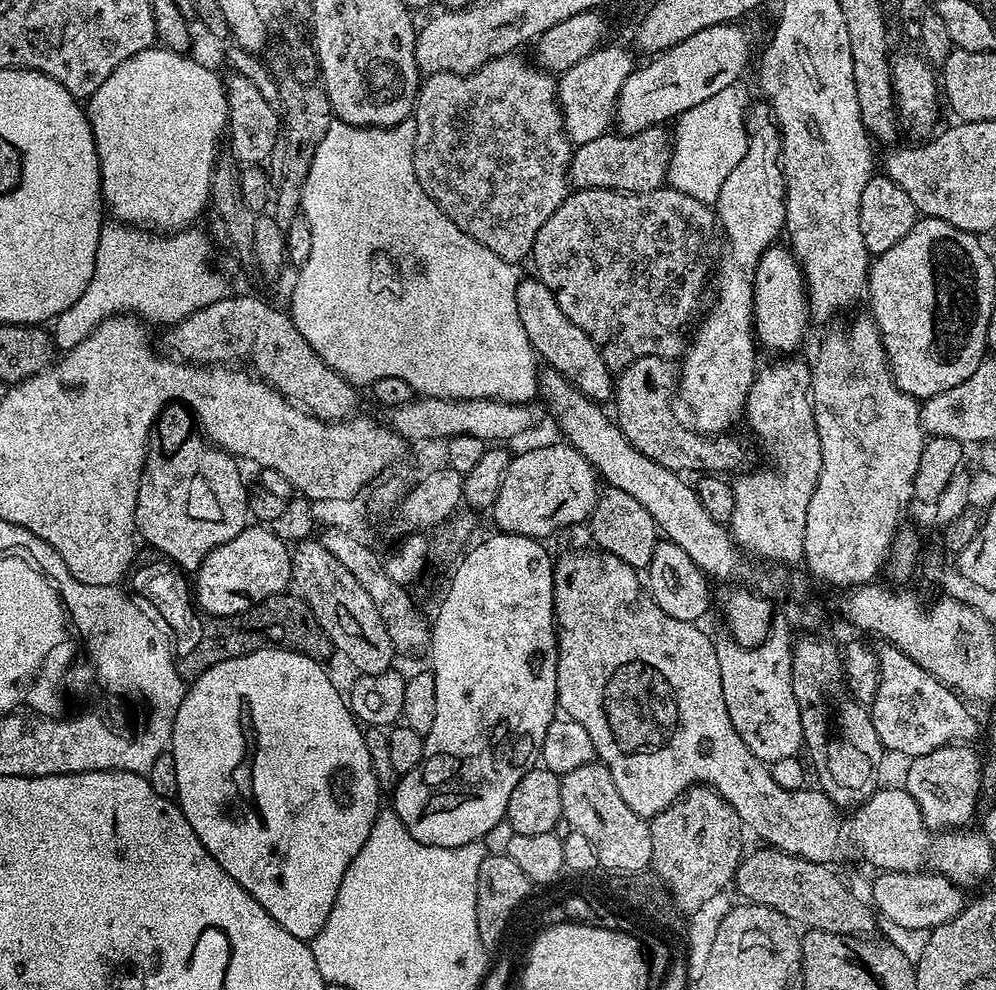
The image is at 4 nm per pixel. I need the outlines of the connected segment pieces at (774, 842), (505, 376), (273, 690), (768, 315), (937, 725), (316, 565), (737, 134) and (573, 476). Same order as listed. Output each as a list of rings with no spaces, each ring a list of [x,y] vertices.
[[[591,550],[592,552],[568,552],[564,557],[555,561],[552,570],[554,582],[554,612],[556,613],[556,627],[558,629],[558,666],[556,667],[556,702],[559,711],[567,719],[573,720],[586,730],[593,742],[593,750],[598,757],[599,763],[604,764],[610,770],[610,778],[614,778],[614,786],[618,786],[618,794],[622,794],[626,806],[634,810],[634,814],[651,818],[666,810],[676,800],[679,800],[689,788],[707,786],[730,806],[738,814],[741,824],[749,833],[761,836],[765,845],[779,848],[781,852],[788,852],[792,856],[801,856],[810,862],[828,864],[836,856],[836,847],[840,844],[840,816],[841,809],[836,807],[835,802],[825,792],[815,787],[805,786],[794,790],[782,790],[778,782],[774,782],[771,767],[757,758],[751,752],[750,747],[738,734],[731,722],[730,714],[726,710],[726,701],[722,692],[722,675],[719,674],[718,654],[715,653],[713,637],[708,637],[702,629],[690,620],[670,618],[662,606],[652,596],[646,587],[641,573],[632,568],[622,558],[618,558],[609,552]]]
[[[409,118],[398,122],[389,128],[355,128],[353,124],[342,124],[333,122],[330,130],[326,130],[326,138],[322,138],[322,142],[318,142],[318,146],[314,150],[314,158],[308,167],[306,174],[306,182],[302,190],[302,198],[300,199],[300,207],[302,209],[302,217],[310,226],[311,247],[309,257],[304,263],[299,265],[300,277],[296,280],[296,289],[292,292],[292,308],[290,307],[290,315],[294,326],[298,330],[298,334],[302,336],[312,349],[318,354],[318,358],[322,358],[322,362],[326,362],[326,366],[330,366],[342,378],[346,378],[353,386],[371,386],[376,379],[380,378],[402,378],[403,382],[408,383],[413,391],[420,396],[437,396],[443,400],[490,400],[505,404],[528,404],[532,399],[538,396],[538,356],[532,351],[532,343],[526,334],[526,330],[522,330],[522,322],[518,318],[518,298],[516,291],[522,279],[522,273],[519,272],[515,263],[498,258],[498,254],[494,254],[494,250],[490,250],[486,246],[482,246],[482,242],[478,242],[474,238],[470,238],[470,234],[466,234],[458,225],[455,224],[443,210],[434,203],[422,190],[422,186],[418,182],[418,174],[414,174],[414,138],[416,137],[416,121]]]
[[[263,648],[254,650],[245,656],[230,658],[226,662],[218,662],[218,666],[210,666],[197,680],[191,681],[182,706],[178,706],[178,714],[172,727],[172,743],[170,751],[174,758],[174,767],[178,770],[178,803],[182,814],[186,814],[186,822],[198,834],[202,846],[234,878],[234,882],[242,885],[252,897],[260,903],[282,926],[282,930],[290,930],[294,938],[305,942],[317,936],[330,918],[330,910],[340,893],[342,878],[354,862],[358,850],[366,842],[370,830],[374,826],[374,818],[382,810],[380,795],[382,789],[370,762],[370,750],[364,741],[364,732],[355,716],[349,701],[330,682],[328,669],[319,660],[311,656],[303,656],[301,652],[293,652],[291,648]]]
[[[787,247],[766,249],[756,271],[756,301],[754,302],[754,331],[759,347],[776,352],[779,348],[796,348],[804,336],[804,327],[810,324],[808,298],[804,287],[804,273]]]
[[[887,642],[875,649],[880,670],[880,681],[870,701],[874,730],[889,753],[911,758],[930,754],[930,750],[944,748],[947,744],[972,742],[980,728],[968,713],[969,705],[941,680],[934,678],[918,662],[914,662],[901,648]]]
[[[318,538],[299,541],[291,549],[291,553],[292,584],[295,591],[308,603],[314,618],[318,618],[318,626],[322,626],[322,630],[330,638],[333,649],[346,654],[346,658],[350,658],[350,662],[354,662],[357,673],[373,676],[389,671],[393,667],[392,656],[394,657],[390,634],[386,630],[386,622],[382,622],[382,614],[378,614],[370,594],[366,594],[366,590],[362,590],[358,578],[354,578],[354,574],[350,574],[350,570],[346,570],[346,566],[342,566],[342,562],[338,562],[338,558],[334,558],[334,554],[330,554],[330,550],[326,550],[326,546],[322,546],[322,542]]]
[[[737,82],[726,86],[726,90],[714,94],[714,98],[706,98],[706,102],[698,102],[698,106],[686,110],[674,121],[676,133],[673,131],[670,136],[672,157],[668,159],[667,183],[709,206],[715,205],[722,182],[742,162],[742,154],[746,154],[748,131],[744,118],[750,99],[742,85]]]
[[[567,442],[532,448],[521,456],[513,455],[502,478],[490,515],[501,533],[528,536],[543,541],[567,524],[580,524],[589,519],[598,495],[598,477],[592,464],[582,458],[577,448]]]

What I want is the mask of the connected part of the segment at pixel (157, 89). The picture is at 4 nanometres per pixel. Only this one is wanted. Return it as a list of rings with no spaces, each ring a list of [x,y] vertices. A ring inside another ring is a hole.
[[[153,46],[126,58],[94,94],[87,97],[86,111],[90,130],[94,134],[96,143],[96,153],[100,163],[100,181],[104,191],[104,202],[109,213],[112,212],[117,221],[133,226],[151,226],[156,230],[179,230],[189,227],[200,216],[203,208],[207,209],[212,195],[212,171],[218,159],[216,147],[220,144],[220,135],[225,135],[228,122],[228,99],[224,93],[224,80],[216,77],[204,64],[199,64],[196,60],[191,60],[191,55],[182,52],[172,52],[163,46]]]

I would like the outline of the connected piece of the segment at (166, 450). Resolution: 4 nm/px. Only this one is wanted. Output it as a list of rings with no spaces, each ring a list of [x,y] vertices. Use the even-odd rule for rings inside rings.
[[[173,402],[163,408],[152,425],[152,431],[148,433],[148,453],[144,459],[136,499],[136,531],[143,543],[145,540],[153,544],[161,552],[161,557],[167,558],[181,570],[199,568],[210,550],[230,542],[230,538],[249,527],[250,488],[244,485],[244,476],[239,466],[237,457],[231,456],[223,448],[217,448],[201,435],[197,421],[187,407]]]

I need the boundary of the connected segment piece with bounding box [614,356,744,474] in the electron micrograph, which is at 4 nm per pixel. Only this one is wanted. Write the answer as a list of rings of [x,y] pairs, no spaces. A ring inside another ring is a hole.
[[[647,356],[638,358],[634,363],[619,369],[614,380],[614,419],[619,424],[622,434],[632,443],[632,448],[646,458],[666,466],[672,472],[689,474],[729,474],[735,473],[740,463],[744,460],[744,448],[732,437],[732,434],[717,434],[713,437],[701,436],[700,433],[682,426],[672,409],[672,398],[678,383],[678,364],[675,359],[663,356]]]

